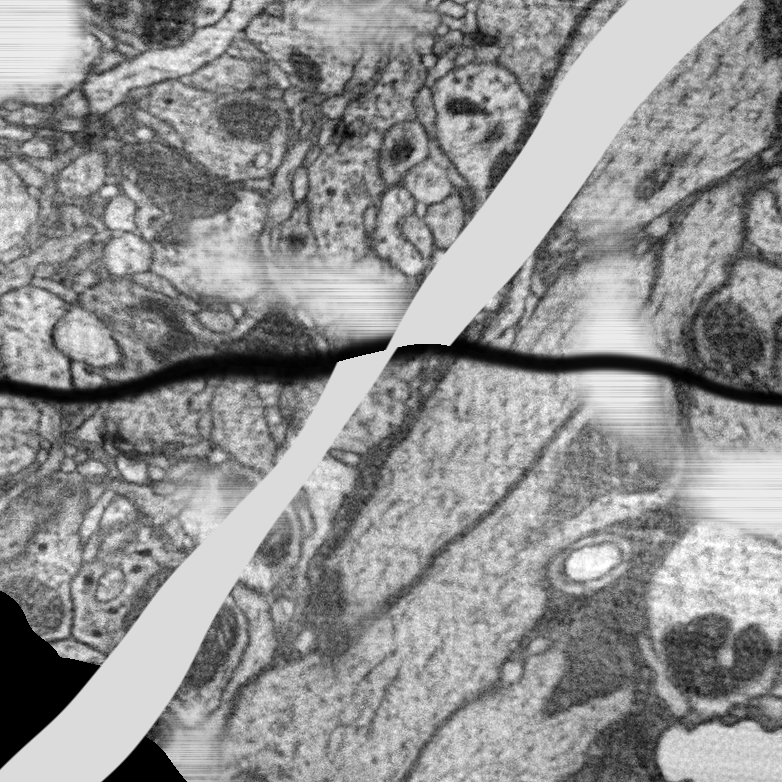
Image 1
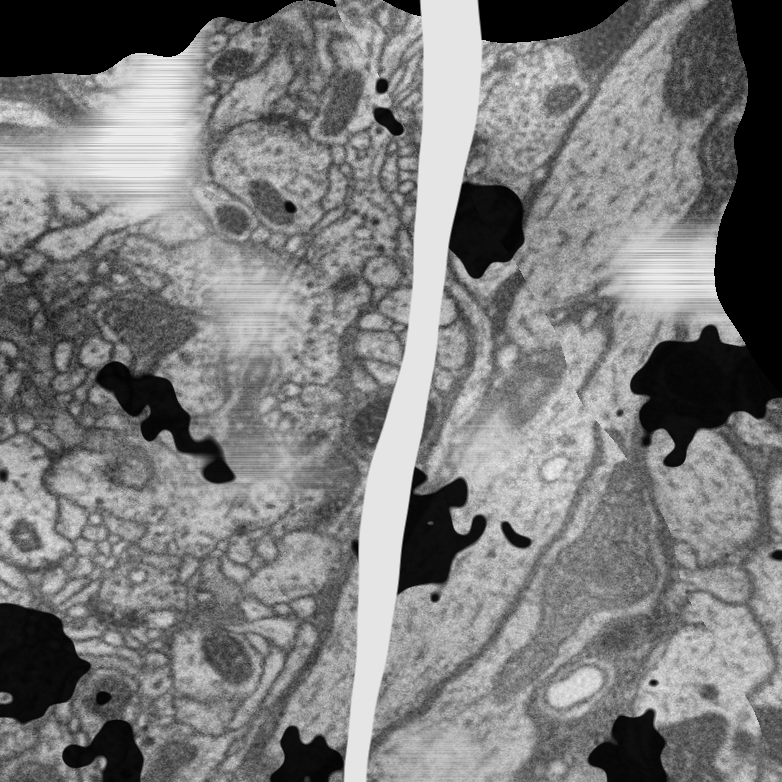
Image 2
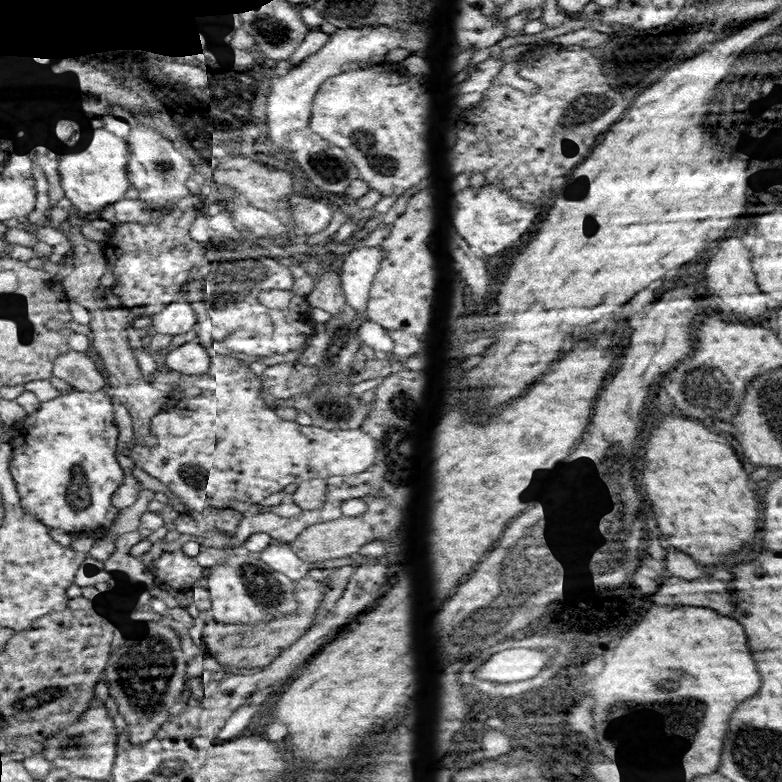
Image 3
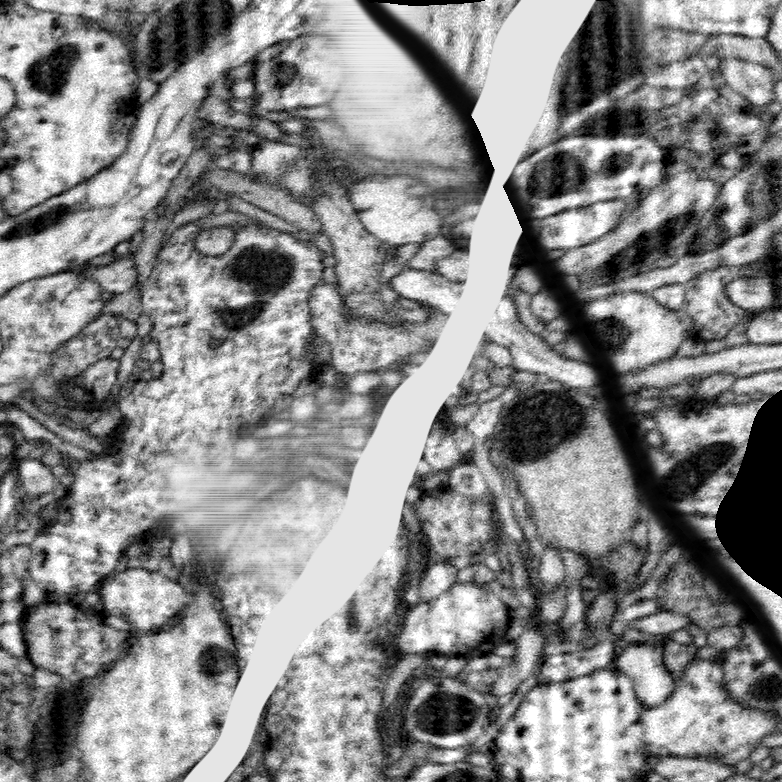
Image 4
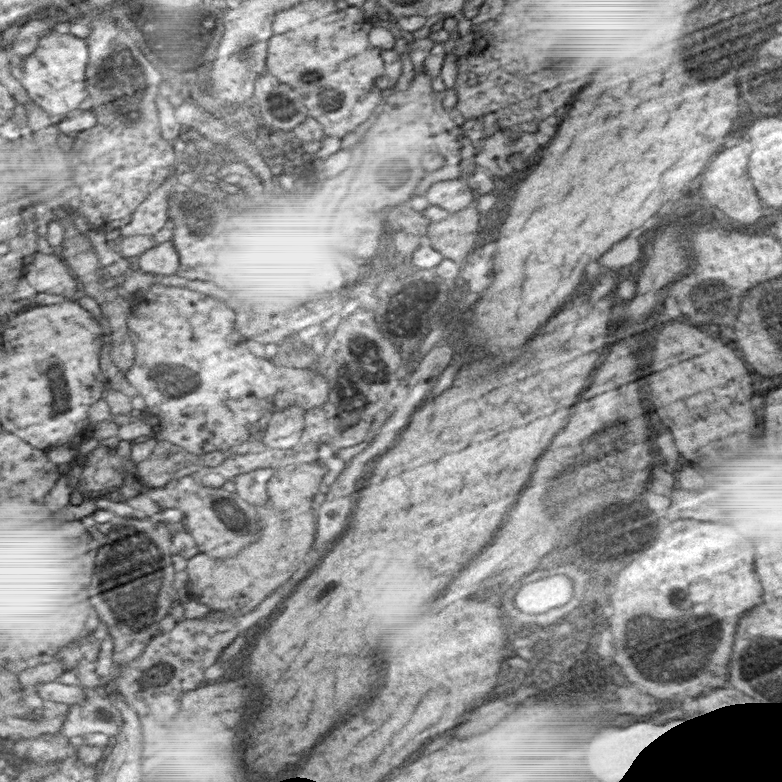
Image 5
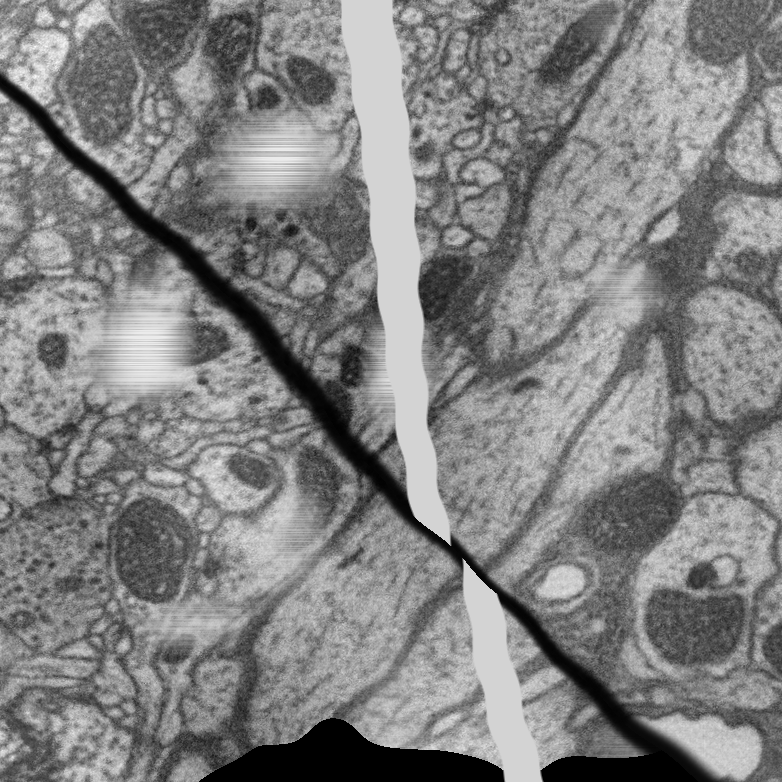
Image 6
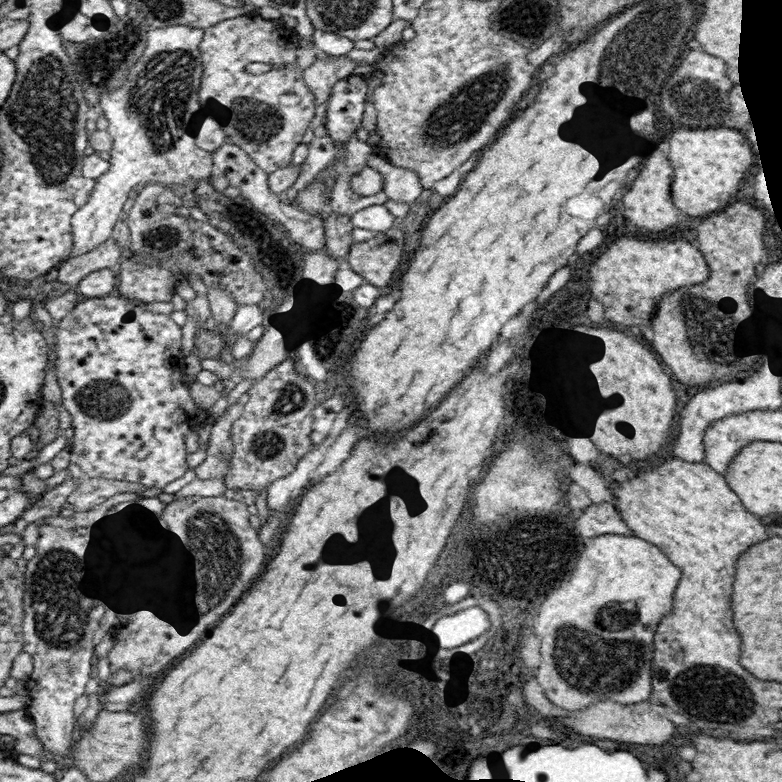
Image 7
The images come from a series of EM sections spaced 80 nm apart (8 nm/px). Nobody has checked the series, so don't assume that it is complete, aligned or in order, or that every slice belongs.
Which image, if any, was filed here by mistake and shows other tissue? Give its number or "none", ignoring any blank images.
4

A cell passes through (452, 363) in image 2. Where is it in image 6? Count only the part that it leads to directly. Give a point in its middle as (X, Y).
(484, 215)

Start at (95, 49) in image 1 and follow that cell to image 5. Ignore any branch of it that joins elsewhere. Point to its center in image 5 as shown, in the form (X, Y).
(55, 76)

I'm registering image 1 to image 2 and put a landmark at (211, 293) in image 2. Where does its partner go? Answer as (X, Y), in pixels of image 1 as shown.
(243, 161)

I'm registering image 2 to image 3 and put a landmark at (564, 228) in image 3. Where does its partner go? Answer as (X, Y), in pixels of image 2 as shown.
(539, 225)

